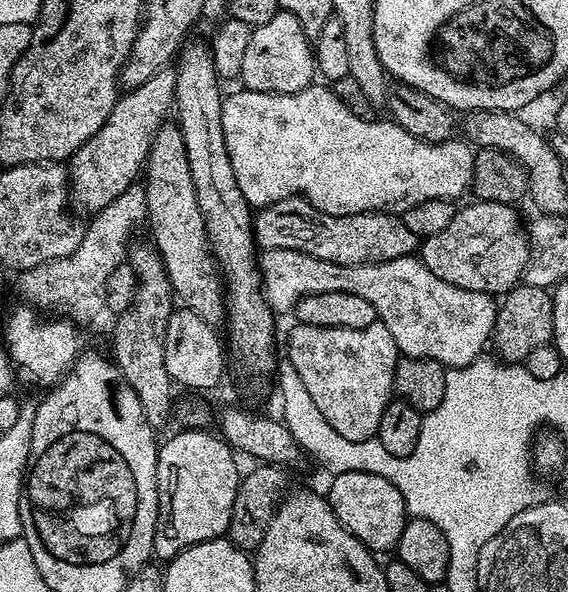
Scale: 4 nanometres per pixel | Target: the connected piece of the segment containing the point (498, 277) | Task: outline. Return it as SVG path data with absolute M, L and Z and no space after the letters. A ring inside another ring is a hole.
M476 200L463 208L457 207L454 218L450 218L450 226L433 236L425 236L418 244L418 259L442 282L450 282L450 286L458 286L462 290L503 294L521 283L524 268L528 264L528 233L525 225L520 225L517 209L510 204Z

